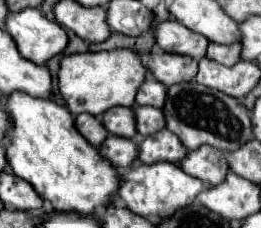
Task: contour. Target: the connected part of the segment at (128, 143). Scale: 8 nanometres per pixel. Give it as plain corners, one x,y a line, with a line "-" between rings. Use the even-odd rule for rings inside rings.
108,136
102,146
98,148
100,156
104,160
108,160
114,168
118,170
128,170
130,164
136,160
138,156
138,144
134,140
128,138
118,138
118,136

